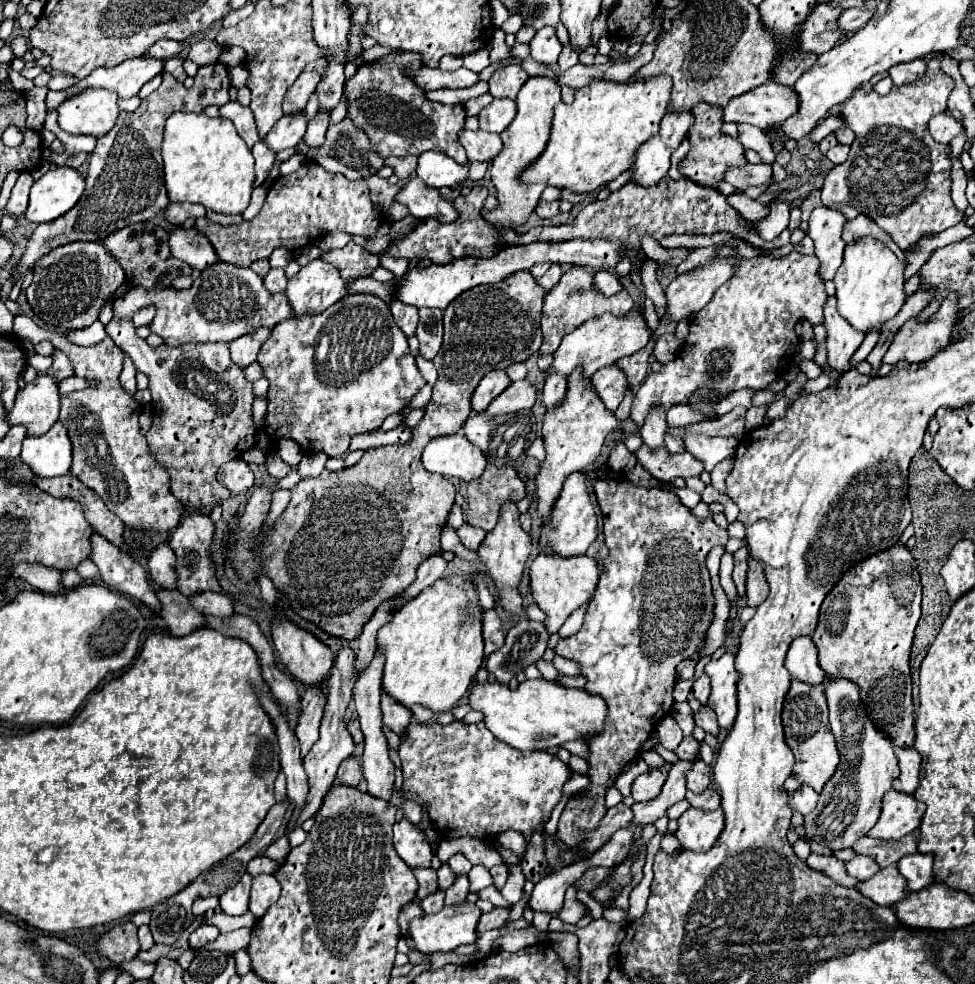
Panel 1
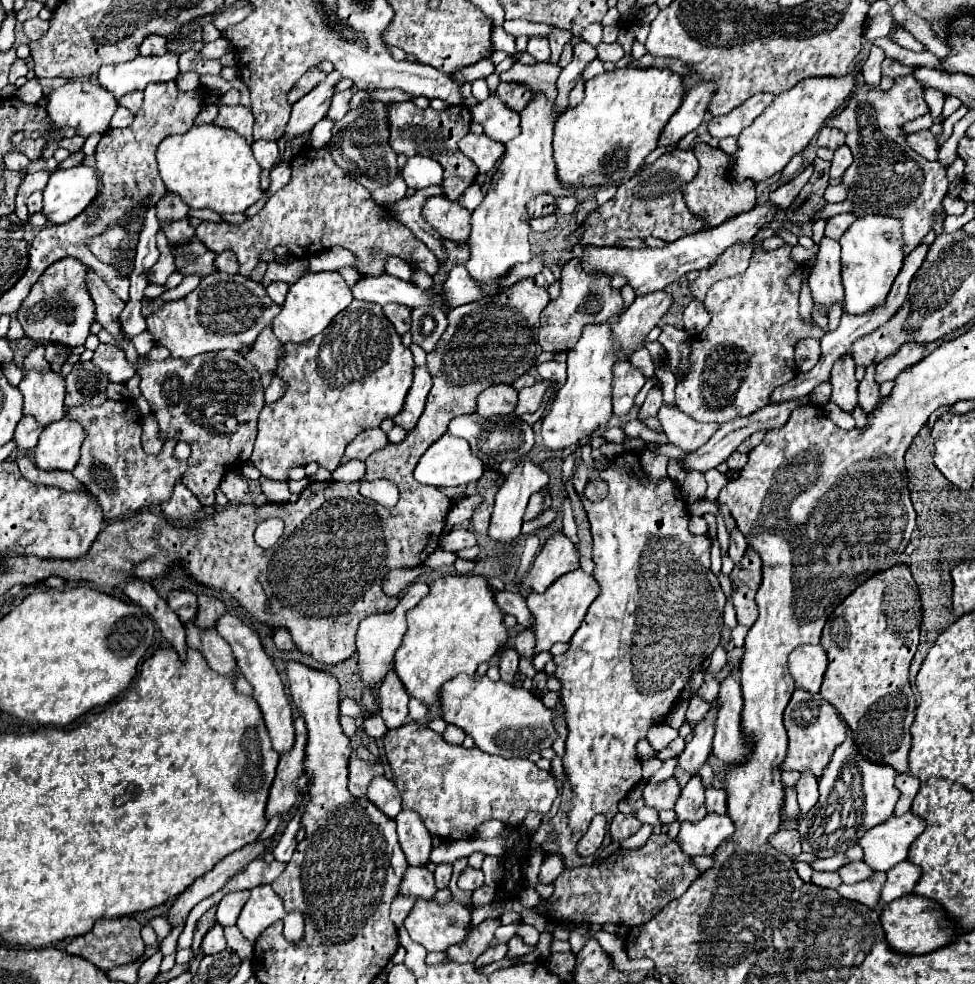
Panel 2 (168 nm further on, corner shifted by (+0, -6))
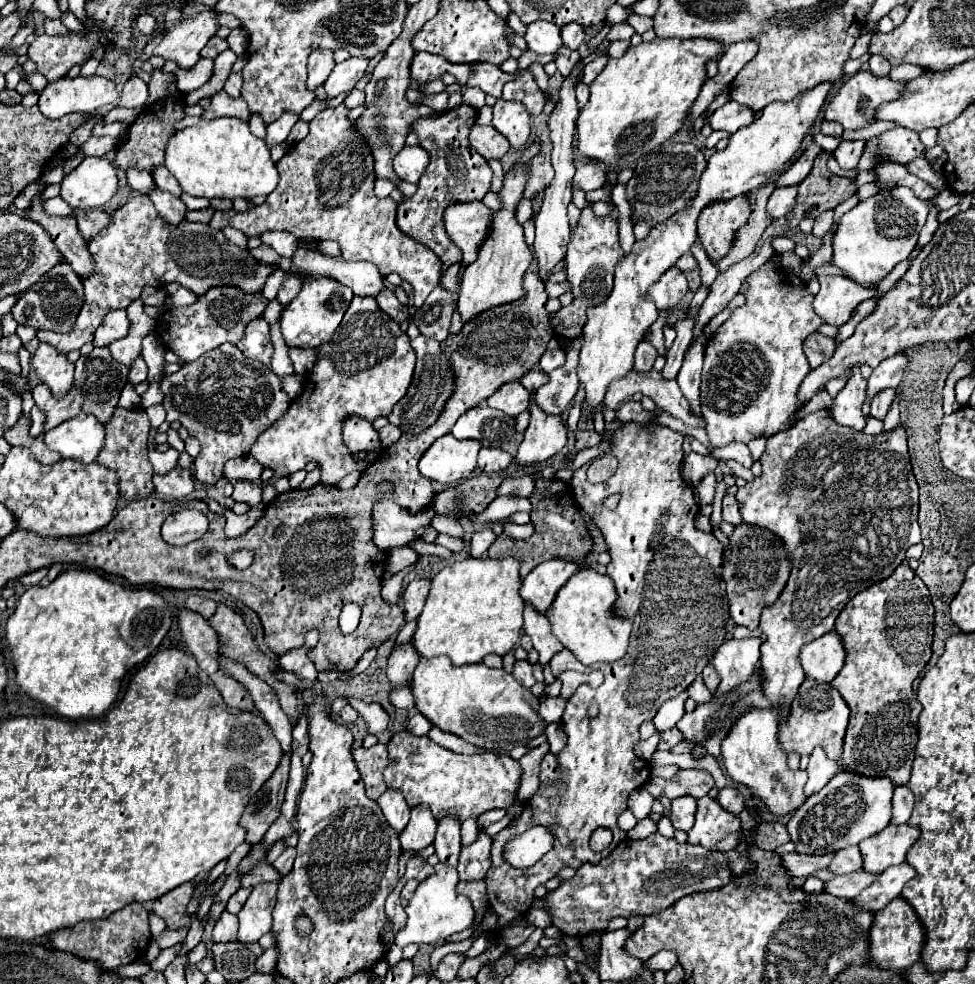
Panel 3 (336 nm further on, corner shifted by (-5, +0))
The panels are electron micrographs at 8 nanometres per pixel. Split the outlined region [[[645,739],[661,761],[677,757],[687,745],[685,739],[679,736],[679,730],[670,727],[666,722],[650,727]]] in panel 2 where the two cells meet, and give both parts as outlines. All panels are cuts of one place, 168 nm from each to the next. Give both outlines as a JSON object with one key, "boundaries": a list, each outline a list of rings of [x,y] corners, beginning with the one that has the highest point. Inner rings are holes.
{"boundaries":[[[[663,722],[650,727],[645,739],[648,740],[651,749],[657,754],[658,751],[662,751],[670,742],[674,741],[676,737],[679,737],[679,730]]],[[[681,736],[674,738],[674,741],[670,742],[665,749],[662,751],[658,751],[656,757],[661,759],[661,761],[666,761],[668,759],[672,759],[673,757],[677,757],[684,751],[685,745],[687,745],[684,741],[685,739]]]]}

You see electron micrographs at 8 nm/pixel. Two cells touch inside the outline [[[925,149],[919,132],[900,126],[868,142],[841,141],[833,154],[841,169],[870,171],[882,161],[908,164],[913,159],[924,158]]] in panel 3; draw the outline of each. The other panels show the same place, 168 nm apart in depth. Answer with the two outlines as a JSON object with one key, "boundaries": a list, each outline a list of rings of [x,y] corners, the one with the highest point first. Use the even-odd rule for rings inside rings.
{"boundaries":[[[[900,126],[866,142],[856,168],[859,171],[870,171],[882,161],[908,164],[913,159],[924,158],[925,149],[919,132]]],[[[841,141],[839,147],[833,151],[835,159],[841,169],[852,170],[857,167],[866,146],[866,141]]]]}

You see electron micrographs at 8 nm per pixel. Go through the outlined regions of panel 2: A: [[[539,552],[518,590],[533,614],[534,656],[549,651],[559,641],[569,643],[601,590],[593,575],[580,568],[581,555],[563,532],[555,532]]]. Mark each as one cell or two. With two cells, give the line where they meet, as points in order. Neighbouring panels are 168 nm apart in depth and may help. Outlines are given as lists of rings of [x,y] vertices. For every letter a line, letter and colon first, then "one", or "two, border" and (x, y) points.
A: two, border (579, 568), (562, 574), (543, 592), (532, 592), (526, 598)

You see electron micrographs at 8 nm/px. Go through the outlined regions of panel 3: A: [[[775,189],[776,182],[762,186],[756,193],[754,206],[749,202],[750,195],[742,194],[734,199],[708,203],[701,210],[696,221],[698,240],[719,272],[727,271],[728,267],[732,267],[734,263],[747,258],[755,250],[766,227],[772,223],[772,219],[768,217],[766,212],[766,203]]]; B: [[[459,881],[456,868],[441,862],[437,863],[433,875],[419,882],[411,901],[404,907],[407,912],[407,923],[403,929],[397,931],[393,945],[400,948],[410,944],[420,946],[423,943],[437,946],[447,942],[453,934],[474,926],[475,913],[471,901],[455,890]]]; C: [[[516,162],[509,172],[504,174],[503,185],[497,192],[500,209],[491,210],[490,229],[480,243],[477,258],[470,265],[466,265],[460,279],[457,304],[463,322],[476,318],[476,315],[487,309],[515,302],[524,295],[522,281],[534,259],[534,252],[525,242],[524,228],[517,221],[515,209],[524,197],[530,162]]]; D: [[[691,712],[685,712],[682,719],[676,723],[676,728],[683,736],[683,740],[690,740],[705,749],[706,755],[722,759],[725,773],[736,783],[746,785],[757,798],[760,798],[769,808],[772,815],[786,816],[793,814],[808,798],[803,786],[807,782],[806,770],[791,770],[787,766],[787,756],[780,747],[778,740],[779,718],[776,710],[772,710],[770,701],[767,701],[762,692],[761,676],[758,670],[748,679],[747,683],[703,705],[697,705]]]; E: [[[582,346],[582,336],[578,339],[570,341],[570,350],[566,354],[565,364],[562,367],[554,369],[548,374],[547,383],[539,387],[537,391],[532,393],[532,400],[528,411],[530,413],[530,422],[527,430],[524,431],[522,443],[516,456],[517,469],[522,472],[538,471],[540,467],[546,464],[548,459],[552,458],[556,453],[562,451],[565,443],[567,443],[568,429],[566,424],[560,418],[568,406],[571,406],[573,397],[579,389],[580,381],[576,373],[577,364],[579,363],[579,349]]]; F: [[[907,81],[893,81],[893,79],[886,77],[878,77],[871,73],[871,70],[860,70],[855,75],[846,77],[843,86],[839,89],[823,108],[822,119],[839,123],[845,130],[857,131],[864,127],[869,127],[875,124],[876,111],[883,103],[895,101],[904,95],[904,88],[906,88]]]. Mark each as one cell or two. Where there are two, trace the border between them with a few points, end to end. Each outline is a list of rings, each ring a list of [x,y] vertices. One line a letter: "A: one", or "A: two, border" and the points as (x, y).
A: two, border (752, 206), (747, 220), (734, 233), (729, 249), (714, 263)
B: one
C: one
D: two, border (771, 709), (757, 706), (746, 709), (732, 723), (721, 740), (720, 757)
E: two, border (531, 401), (542, 410), (559, 416)
F: one

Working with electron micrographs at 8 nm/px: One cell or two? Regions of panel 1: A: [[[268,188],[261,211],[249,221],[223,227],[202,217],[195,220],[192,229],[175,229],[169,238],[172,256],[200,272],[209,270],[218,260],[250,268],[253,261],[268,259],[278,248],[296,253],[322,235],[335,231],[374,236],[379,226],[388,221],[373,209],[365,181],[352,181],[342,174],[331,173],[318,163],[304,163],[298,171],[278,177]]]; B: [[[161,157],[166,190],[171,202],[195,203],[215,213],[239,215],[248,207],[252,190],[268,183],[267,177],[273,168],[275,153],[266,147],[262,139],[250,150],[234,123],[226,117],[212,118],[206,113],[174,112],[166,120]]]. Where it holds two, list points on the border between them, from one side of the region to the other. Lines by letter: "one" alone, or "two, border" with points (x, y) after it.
A: two, border (193, 228), (207, 238), (219, 259)
B: two, border (251, 150), (254, 160), (254, 180), (252, 184), (254, 187)

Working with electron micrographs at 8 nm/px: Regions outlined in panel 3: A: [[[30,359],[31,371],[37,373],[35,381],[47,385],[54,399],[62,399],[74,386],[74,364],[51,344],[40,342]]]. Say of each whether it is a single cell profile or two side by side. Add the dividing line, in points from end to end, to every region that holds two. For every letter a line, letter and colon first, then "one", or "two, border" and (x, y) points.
A: one

